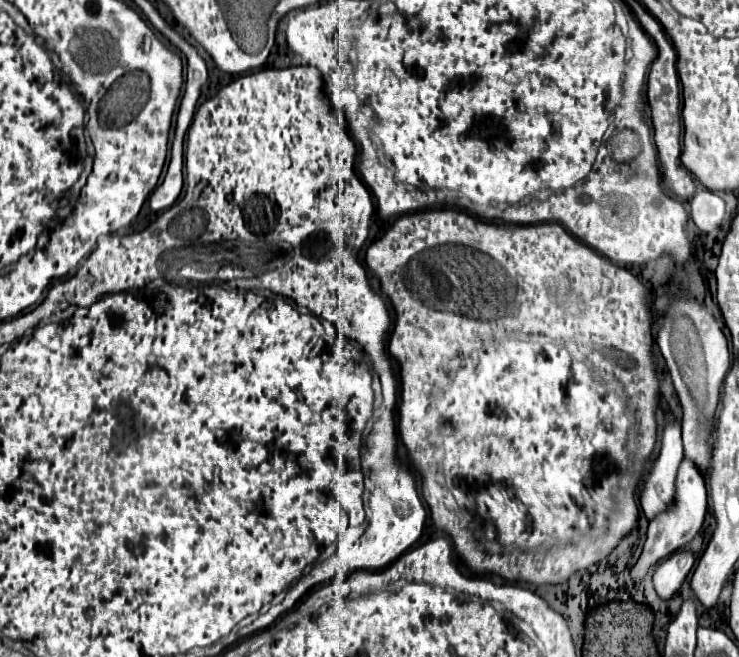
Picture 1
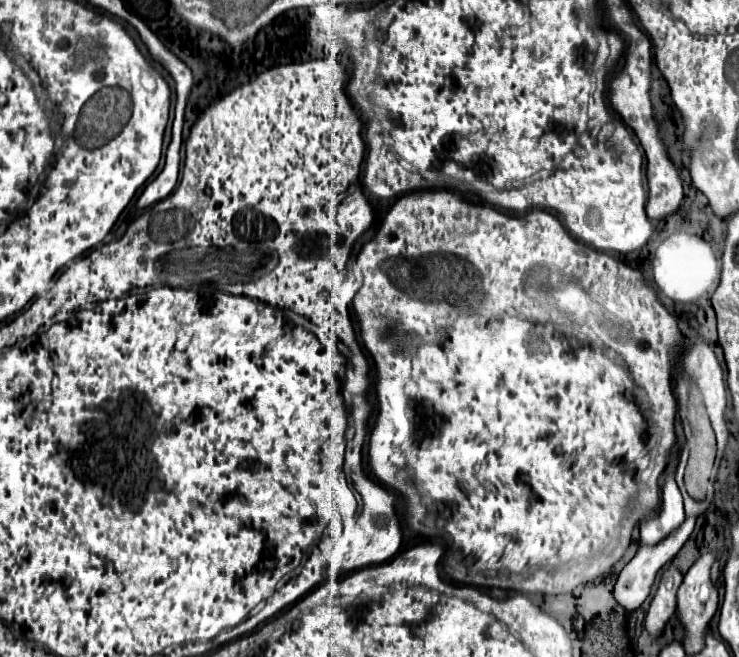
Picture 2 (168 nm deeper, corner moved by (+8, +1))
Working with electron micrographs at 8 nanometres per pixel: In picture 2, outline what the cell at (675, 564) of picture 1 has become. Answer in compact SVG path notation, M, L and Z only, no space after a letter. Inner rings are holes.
M670 566L662 580L660 580L660 586L658 586L658 592L648 608L648 614L644 618L644 626L648 630L648 634L652 638L658 638L662 636L668 620L674 616L676 612L676 592L682 584L682 574L678 568Z

